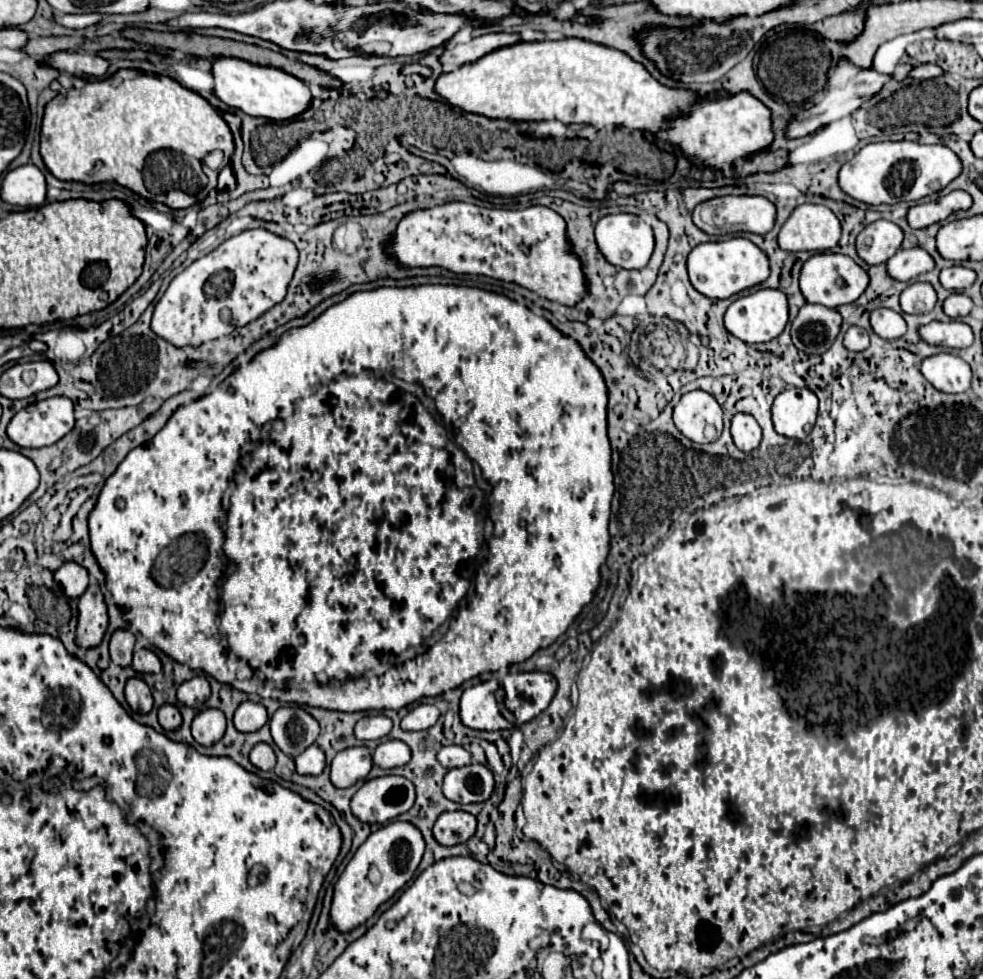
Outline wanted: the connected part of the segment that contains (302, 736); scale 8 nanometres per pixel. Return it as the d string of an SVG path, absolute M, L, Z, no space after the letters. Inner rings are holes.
M298 706L278 708L270 718L272 738L282 752L296 758L310 744L316 742L320 726L314 716Z

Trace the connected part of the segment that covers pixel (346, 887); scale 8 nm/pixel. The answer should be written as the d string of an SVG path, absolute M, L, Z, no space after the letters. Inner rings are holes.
M396 820L372 832L368 840L356 850L334 886L334 900L330 908L332 924L340 932L350 932L352 928L364 924L382 902L390 900L408 880L412 880L422 854L424 838L412 822Z

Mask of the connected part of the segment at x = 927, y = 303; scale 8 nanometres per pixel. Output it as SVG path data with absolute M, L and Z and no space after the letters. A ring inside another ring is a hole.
M914 282L900 294L900 306L906 314L926 314L936 304L936 292L928 282Z

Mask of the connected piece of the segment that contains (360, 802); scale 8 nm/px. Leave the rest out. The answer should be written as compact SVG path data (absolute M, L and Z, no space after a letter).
M380 776L364 782L352 796L352 812L362 822L388 822L414 804L414 784L404 776Z

